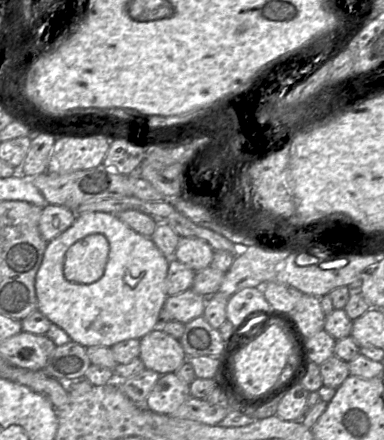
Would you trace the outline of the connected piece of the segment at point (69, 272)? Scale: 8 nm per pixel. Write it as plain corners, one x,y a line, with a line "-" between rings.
93,233
78,240
65,253
63,274
73,283
91,284
104,274
109,242
103,234

